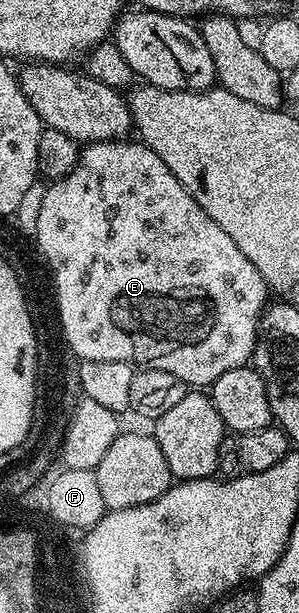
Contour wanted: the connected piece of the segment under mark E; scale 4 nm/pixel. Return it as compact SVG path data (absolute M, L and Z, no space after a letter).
M132 139L104 140L98 144L87 144L81 148L81 157L77 164L61 180L52 181L43 194L43 206L39 206L39 222L35 239L41 247L45 264L51 265L57 273L57 284L60 285L61 310L65 319L65 341L71 351L82 360L114 360L127 362L141 368L167 370L167 374L175 374L175 378L183 378L187 386L211 386L219 378L219 374L227 374L227 370L246 367L252 361L253 347L257 341L257 323L267 307L271 289L265 283L263 274L251 266L251 261L239 251L239 246L231 242L229 235L219 227L191 198L191 194L171 174L167 162L155 154L146 144L134 142Z

